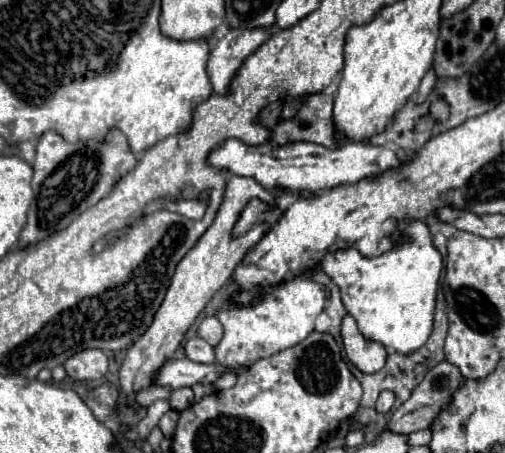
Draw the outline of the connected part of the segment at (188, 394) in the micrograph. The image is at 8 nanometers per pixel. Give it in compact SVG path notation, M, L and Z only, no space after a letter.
M177 388L177 390L173 390L169 402L171 402L171 408L175 408L175 410L179 410L179 412L185 410L185 408L191 406L191 402L193 402L193 392L191 392L191 388Z

